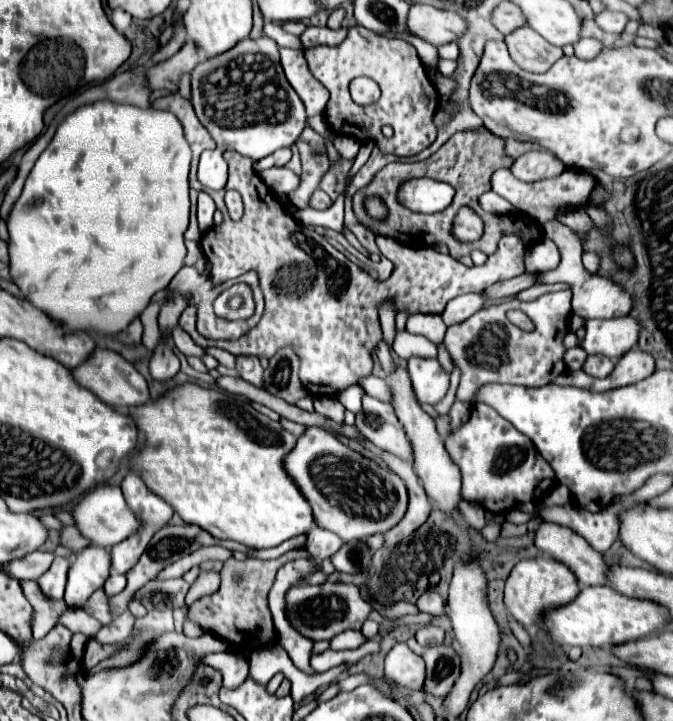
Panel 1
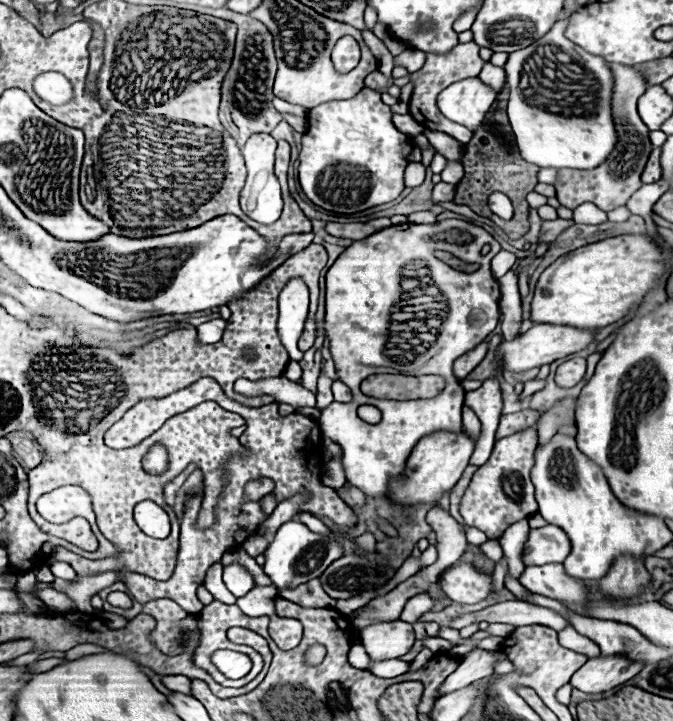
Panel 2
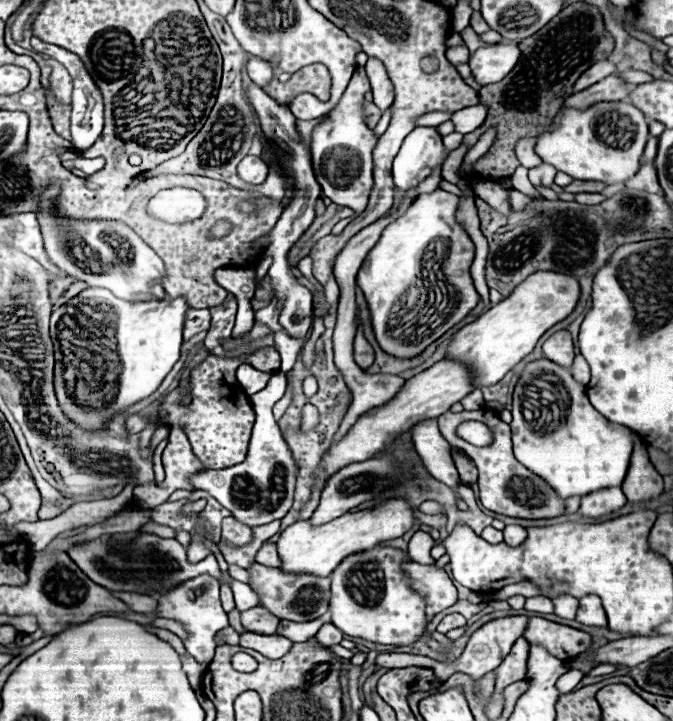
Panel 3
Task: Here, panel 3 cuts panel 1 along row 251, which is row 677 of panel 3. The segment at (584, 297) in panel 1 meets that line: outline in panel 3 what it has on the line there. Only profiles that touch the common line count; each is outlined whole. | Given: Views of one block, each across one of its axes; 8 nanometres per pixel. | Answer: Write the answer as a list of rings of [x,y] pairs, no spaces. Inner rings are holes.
[[[568,670],[568,672],[566,672],[566,674],[562,674],[562,676],[558,678],[558,682],[556,682],[556,688],[558,688],[558,692],[562,692],[562,694],[568,694],[568,692],[572,692],[582,677],[582,672],[578,670]]]

